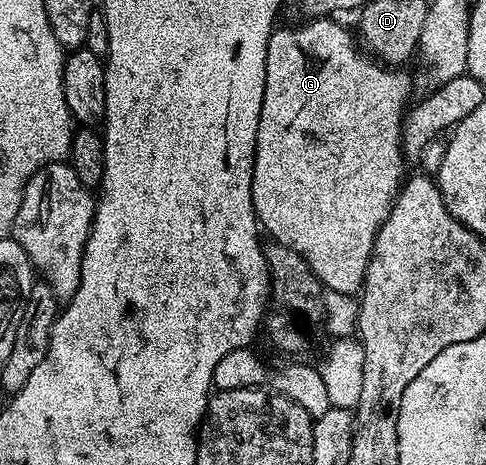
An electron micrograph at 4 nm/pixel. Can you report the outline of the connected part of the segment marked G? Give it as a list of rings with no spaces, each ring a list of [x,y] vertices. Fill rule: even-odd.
[[[330,17],[306,19],[303,25],[295,29],[275,28],[268,39],[268,55],[266,56],[266,82],[264,83],[264,103],[260,107],[260,123],[256,131],[256,147],[254,148],[254,178],[252,179],[252,203],[254,213],[258,216],[258,224],[263,230],[271,233],[273,240],[279,245],[296,251],[306,261],[306,266],[313,271],[319,282],[331,293],[354,295],[362,288],[362,280],[374,250],[374,240],[378,237],[380,227],[388,219],[390,209],[398,198],[398,190],[404,184],[402,177],[402,119],[406,116],[411,104],[410,77],[402,67],[391,67],[375,59],[365,48],[360,47],[355,34],[350,33]]]

